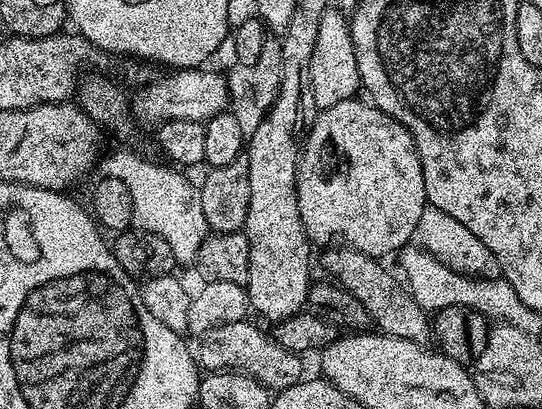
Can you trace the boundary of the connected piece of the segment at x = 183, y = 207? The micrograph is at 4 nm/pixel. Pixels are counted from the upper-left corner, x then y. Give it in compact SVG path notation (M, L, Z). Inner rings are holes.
M112 154L108 162L103 162L101 161L98 166L103 177L120 178L122 184L130 188L130 200L134 200L132 226L138 230L154 232L154 236L162 236L162 240L170 244L170 252L174 252L176 263L181 267L191 267L196 261L202 240L210 233L206 216L202 212L199 185L195 181L192 183L184 175L187 173L171 165L158 166L154 162L139 158L136 154Z

